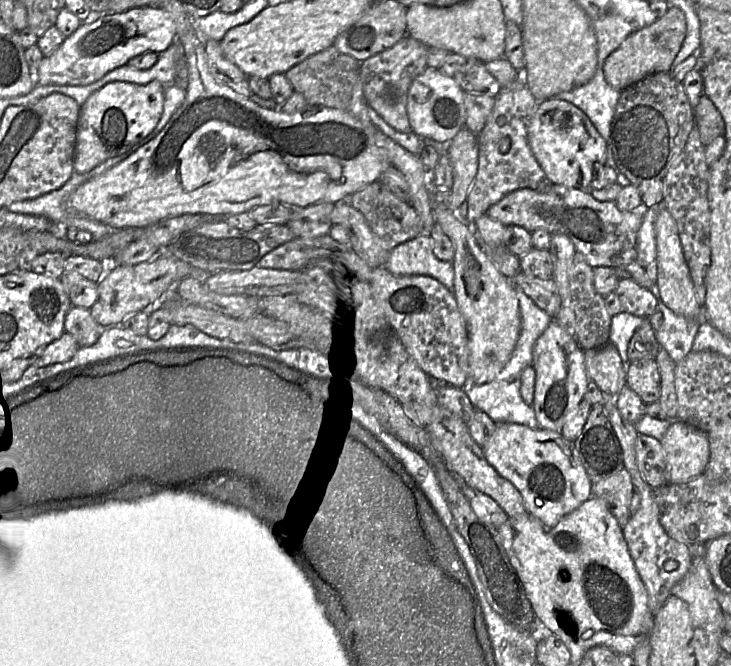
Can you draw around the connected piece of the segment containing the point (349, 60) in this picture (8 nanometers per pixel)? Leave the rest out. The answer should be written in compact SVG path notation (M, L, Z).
M330 46L309 56L284 74L293 90L301 93L308 105L347 109L353 88L360 78L360 66L360 61L352 56L342 54L334 46Z

